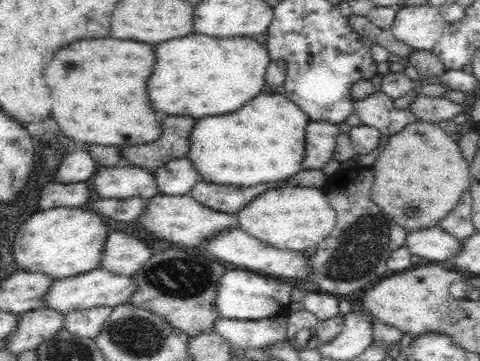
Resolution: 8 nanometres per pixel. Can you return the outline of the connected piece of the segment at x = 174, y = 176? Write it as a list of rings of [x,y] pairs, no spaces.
[[[187,156],[168,160],[157,166],[153,173],[159,192],[165,195],[189,194],[194,183],[201,180]]]

